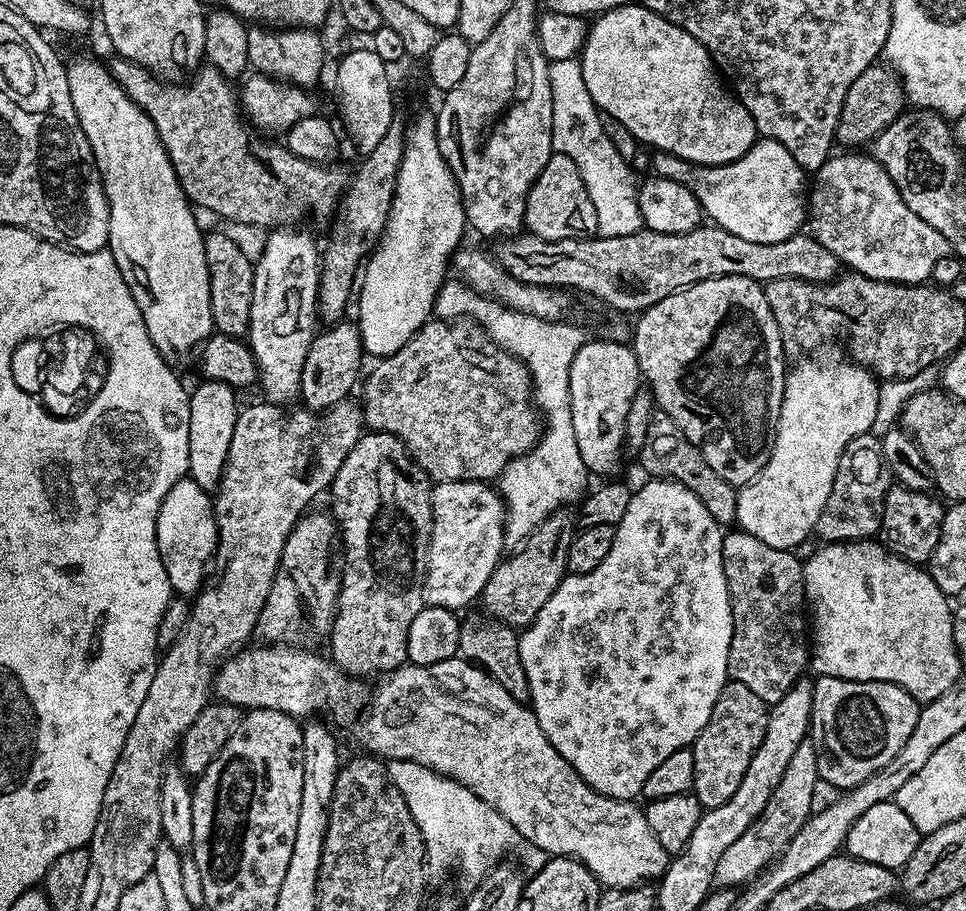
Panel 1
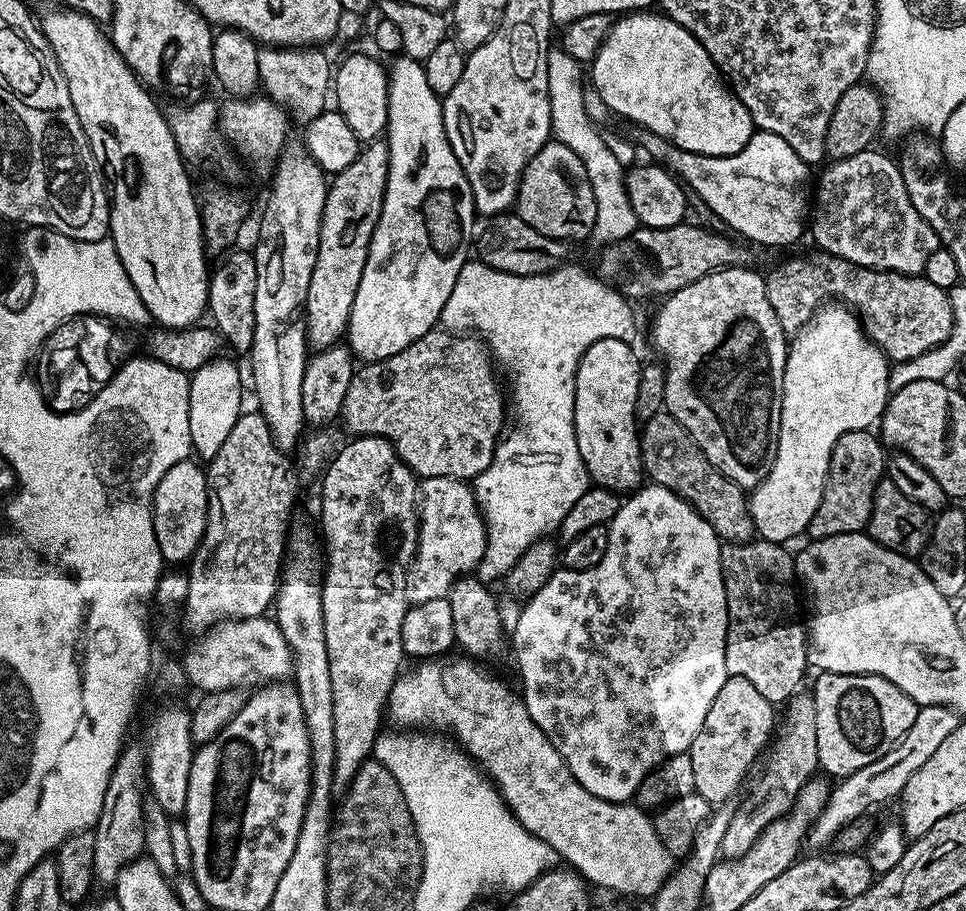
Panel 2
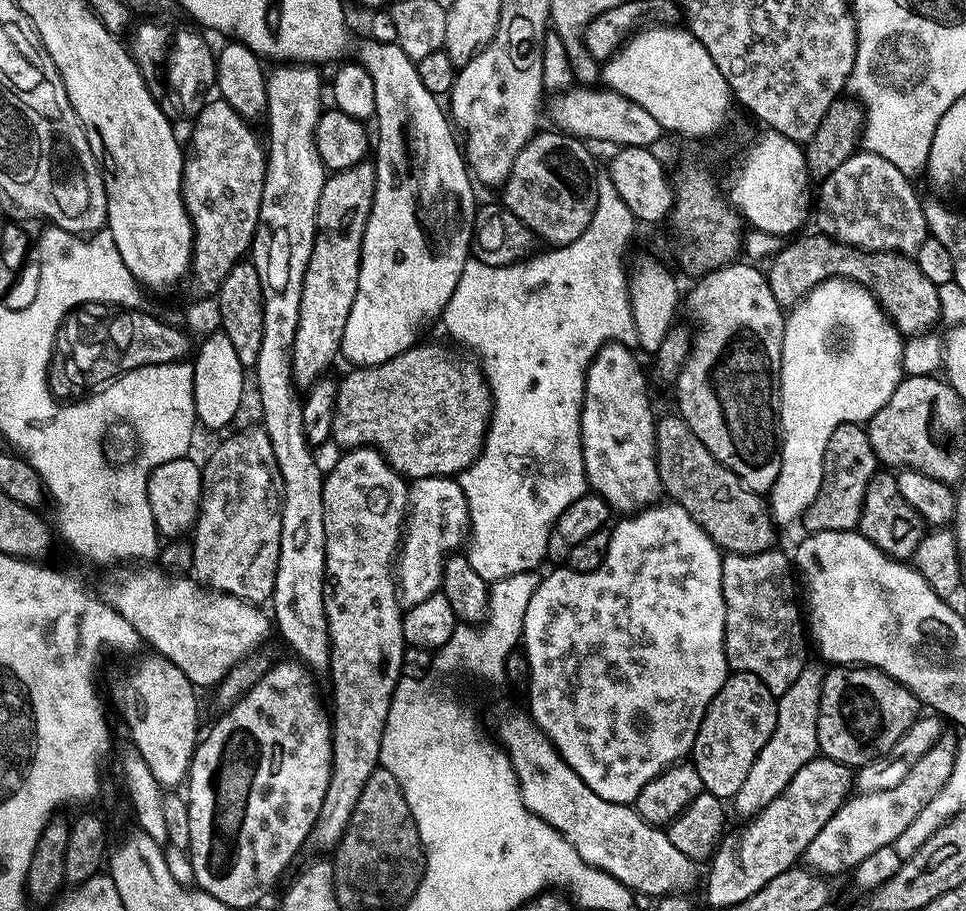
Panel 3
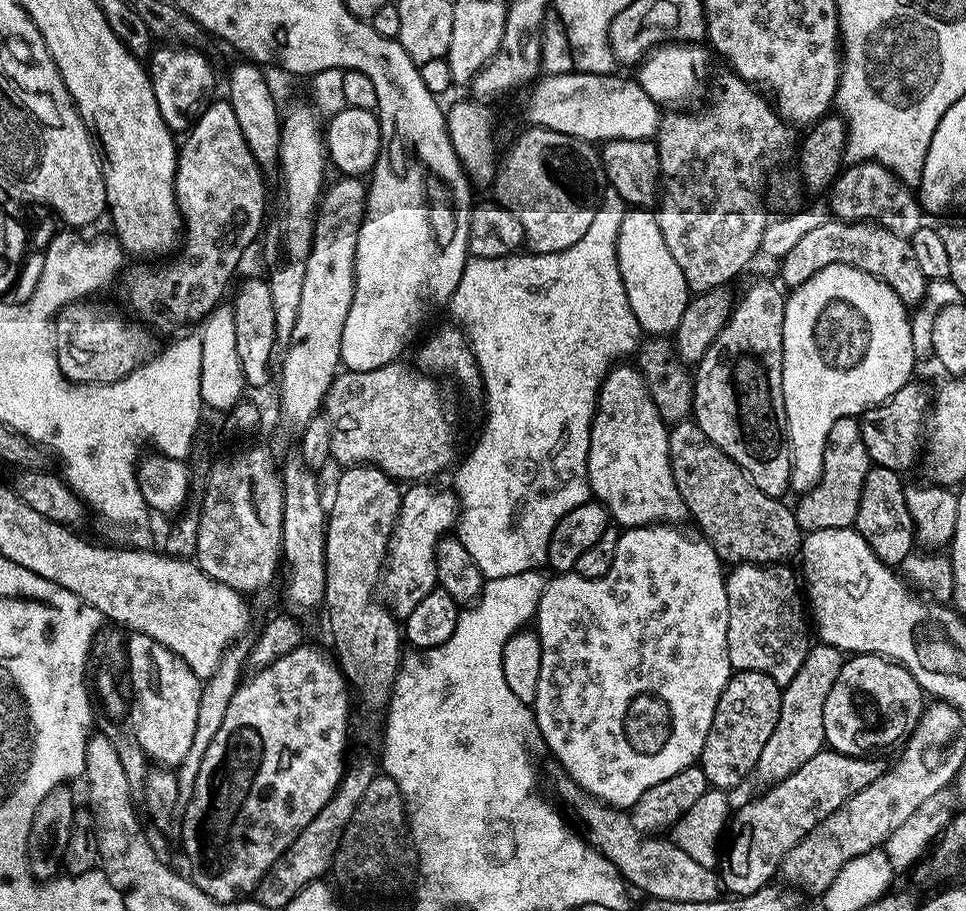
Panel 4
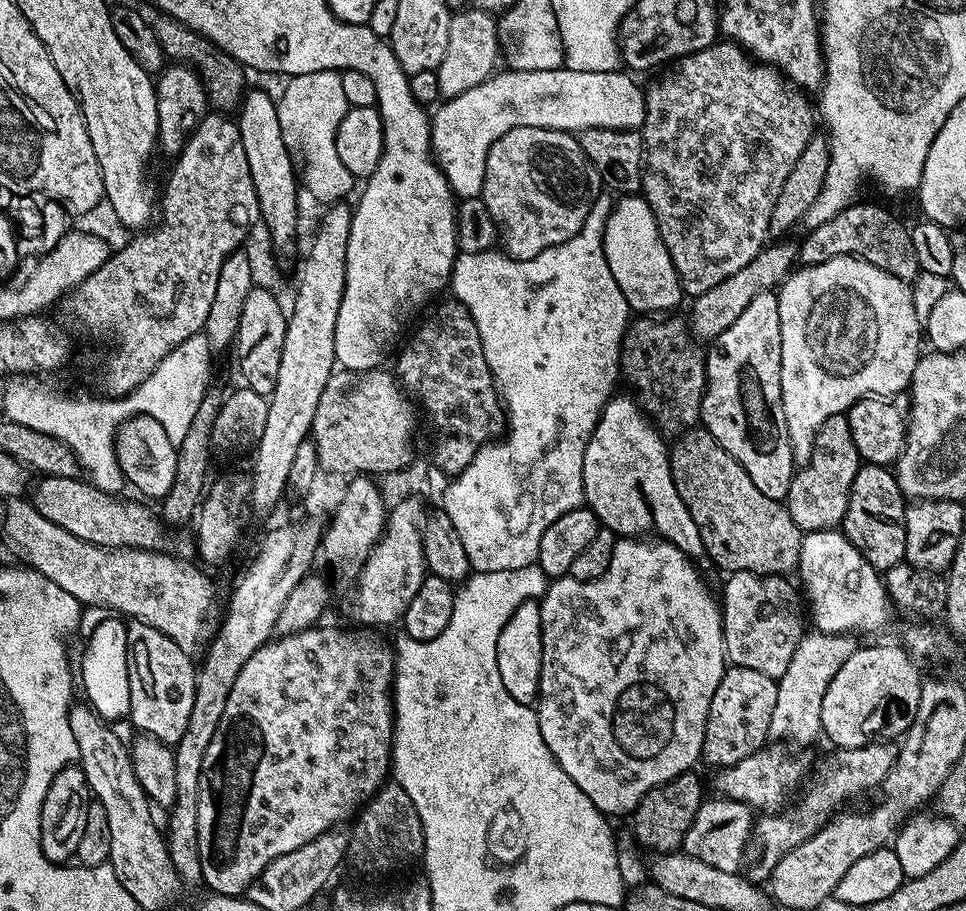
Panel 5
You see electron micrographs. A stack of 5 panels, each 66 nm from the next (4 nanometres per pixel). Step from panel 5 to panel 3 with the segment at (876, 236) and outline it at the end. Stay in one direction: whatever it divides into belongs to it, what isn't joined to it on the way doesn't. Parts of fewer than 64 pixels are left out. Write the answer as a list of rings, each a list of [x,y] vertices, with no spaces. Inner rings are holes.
[[[823,234],[813,235],[785,243],[767,265],[768,285],[781,308],[795,308],[810,290],[827,280],[853,280],[875,296],[892,325],[905,337],[933,331],[936,319],[942,316],[938,286],[920,273],[915,259],[895,252],[867,253]]]

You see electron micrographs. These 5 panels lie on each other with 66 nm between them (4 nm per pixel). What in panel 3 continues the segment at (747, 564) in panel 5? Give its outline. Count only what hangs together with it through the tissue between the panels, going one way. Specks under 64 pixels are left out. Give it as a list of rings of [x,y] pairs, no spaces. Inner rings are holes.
[[[679,415],[663,416],[656,422],[656,455],[659,466],[661,481],[668,481],[671,474],[674,477],[674,485],[671,486],[671,496],[678,504],[702,526],[707,536],[715,542],[721,551],[731,555],[749,556],[752,553],[762,553],[769,551],[776,540],[777,525],[774,523],[767,503],[762,502],[763,497],[750,491],[724,464],[717,462],[710,450],[697,436],[690,430],[689,426]],[[674,455],[676,464],[670,472],[670,456]]]

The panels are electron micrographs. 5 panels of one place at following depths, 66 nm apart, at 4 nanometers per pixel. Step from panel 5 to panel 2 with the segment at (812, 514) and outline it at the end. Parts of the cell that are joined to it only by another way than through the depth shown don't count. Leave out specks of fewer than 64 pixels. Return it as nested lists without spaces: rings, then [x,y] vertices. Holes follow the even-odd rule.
[[[871,431],[847,432],[838,438],[832,448],[826,486],[822,490],[822,502],[810,518],[807,535],[812,540],[830,538],[834,534],[863,532],[868,527],[872,513],[874,490],[886,472],[885,445]]]

